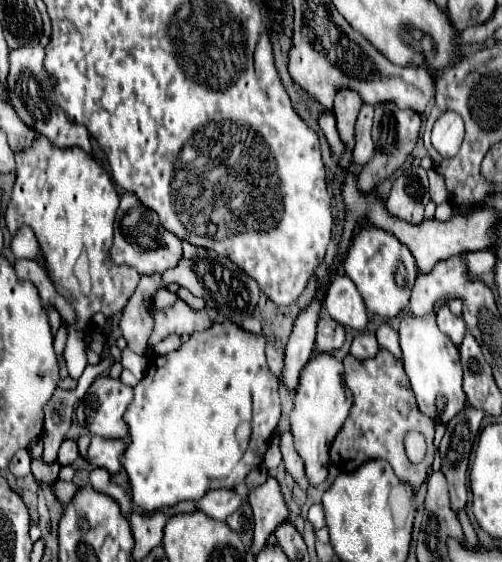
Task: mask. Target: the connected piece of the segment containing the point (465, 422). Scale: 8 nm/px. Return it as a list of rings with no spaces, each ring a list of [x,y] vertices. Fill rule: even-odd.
[[[466,406],[458,416],[446,424],[446,434],[440,442],[442,474],[448,482],[450,508],[460,512],[466,508],[468,500],[468,456],[470,448],[478,436],[480,422],[484,418],[482,410]]]

